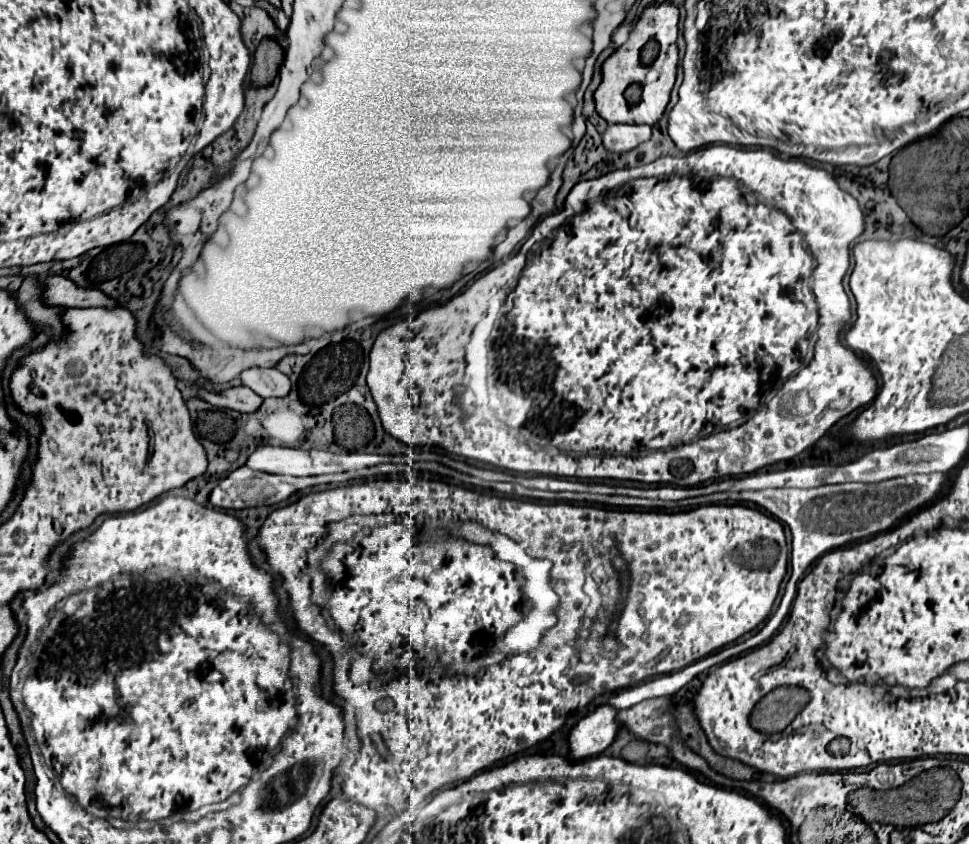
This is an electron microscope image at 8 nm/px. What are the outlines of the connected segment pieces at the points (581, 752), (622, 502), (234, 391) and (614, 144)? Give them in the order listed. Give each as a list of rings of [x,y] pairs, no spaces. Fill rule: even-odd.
[[[598,706],[594,712],[578,720],[568,734],[570,760],[576,762],[604,752],[614,742],[614,736],[618,732],[614,716],[616,710],[608,710],[608,706]]]
[[[914,474],[914,476],[884,480],[878,484],[852,484],[850,482],[850,484],[834,484],[834,486],[818,486],[818,488],[768,488],[768,490],[760,490],[760,492],[718,492],[718,494],[710,494],[710,496],[688,498],[682,502],[662,502],[662,500],[644,500],[644,498],[628,498],[628,496],[576,494],[576,492],[544,492],[544,490],[524,488],[520,484],[516,484],[512,488],[512,494],[516,498],[538,498],[538,500],[556,500],[556,502],[590,502],[590,504],[604,504],[604,506],[618,506],[618,508],[644,508],[644,510],[676,510],[676,508],[692,508],[692,506],[700,506],[700,504],[718,504],[718,502],[728,502],[728,500],[730,502],[752,502],[790,526],[790,530],[792,530],[792,550],[790,550],[792,574],[786,584],[778,610],[766,620],[766,624],[752,638],[748,638],[740,644],[732,644],[728,648],[722,648],[722,650],[710,654],[708,658],[702,658],[700,662],[694,662],[692,666],[686,666],[684,670],[658,676],[658,678],[638,684],[634,688],[626,688],[626,690],[610,696],[604,702],[616,710],[626,710],[638,702],[644,702],[650,698],[672,696],[674,692],[678,692],[682,686],[686,686],[698,674],[714,668],[716,664],[724,664],[732,656],[738,656],[738,654],[752,650],[752,648],[764,644],[766,640],[770,640],[772,634],[780,628],[780,624],[789,615],[796,596],[797,583],[816,558],[820,558],[824,552],[836,550],[836,548],[846,546],[850,542],[858,542],[858,540],[864,540],[864,538],[870,538],[880,532],[890,530],[906,514],[916,512],[918,508],[934,502],[942,494],[946,482],[948,482],[948,474]]]
[[[238,386],[238,388],[230,388],[224,392],[202,392],[204,400],[212,406],[218,408],[230,408],[236,412],[256,412],[262,406],[262,398],[248,390],[248,386]]]
[[[610,124],[602,134],[602,142],[608,152],[620,154],[650,140],[650,134],[648,124]]]

